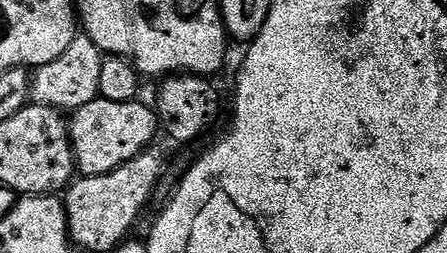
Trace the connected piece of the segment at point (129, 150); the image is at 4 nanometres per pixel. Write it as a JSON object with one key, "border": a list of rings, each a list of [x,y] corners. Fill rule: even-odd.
{"border":[[[98,96],[70,114],[71,149],[75,152],[76,170],[82,176],[109,175],[150,146],[147,144],[154,139],[155,132],[160,132],[161,126],[154,108],[141,102],[136,99],[129,103],[113,103]]]}

